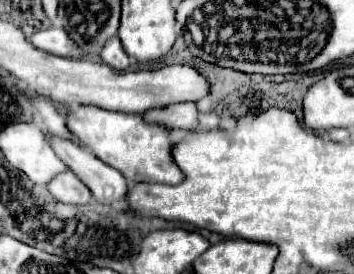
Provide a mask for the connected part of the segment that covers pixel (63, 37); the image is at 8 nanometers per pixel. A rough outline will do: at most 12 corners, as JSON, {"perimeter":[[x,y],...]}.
{"perimeter":[[64,27],[42,29],[30,37],[34,47],[70,57],[78,45]]}

